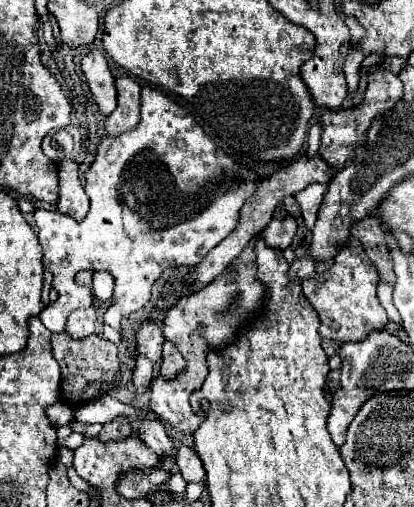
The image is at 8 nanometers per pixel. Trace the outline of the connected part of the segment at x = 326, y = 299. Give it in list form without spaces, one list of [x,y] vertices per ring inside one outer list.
[[[349,238],[349,242],[341,246],[341,250],[335,256],[335,264],[329,268],[327,274],[317,276],[313,280],[303,280],[303,294],[321,318],[321,338],[337,340],[341,344],[361,342],[371,332],[383,330],[389,318],[377,300],[377,284],[377,268],[373,266],[373,262],[369,262],[369,256],[365,254],[361,242],[357,242],[355,238]]]

